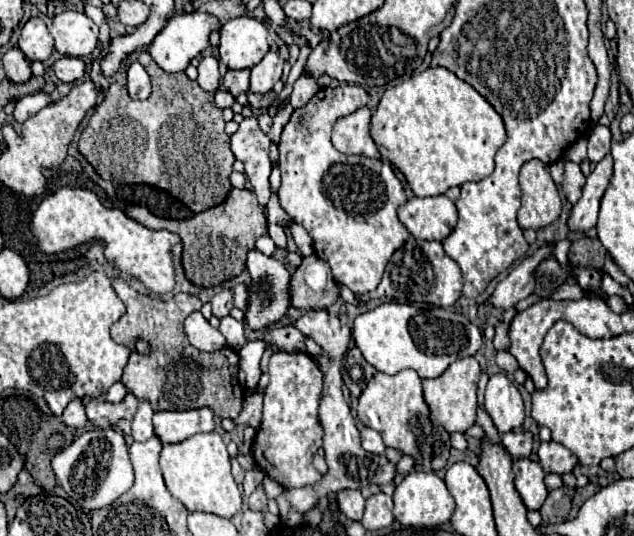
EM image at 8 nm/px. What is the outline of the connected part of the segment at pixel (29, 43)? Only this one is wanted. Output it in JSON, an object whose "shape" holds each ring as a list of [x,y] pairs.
{"shape":[[[30,18],[18,38],[18,48],[26,54],[30,62],[48,60],[54,50],[54,40],[46,30],[46,24],[40,18]]]}

